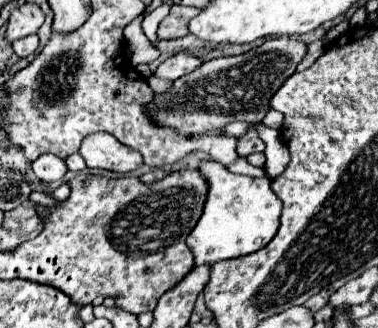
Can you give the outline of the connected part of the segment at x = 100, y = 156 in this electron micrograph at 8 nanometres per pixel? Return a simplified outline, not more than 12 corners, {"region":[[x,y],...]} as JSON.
{"region":[[105,132],[89,134],[79,152],[89,168],[119,174],[143,164],[139,152]]}

